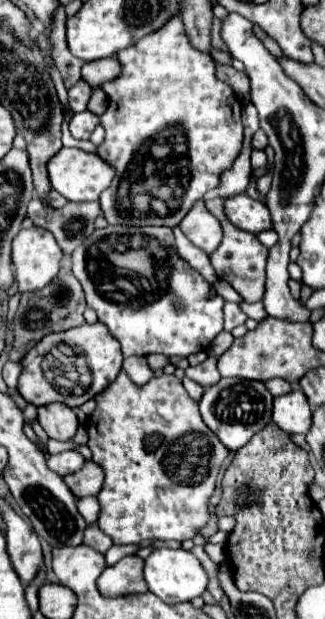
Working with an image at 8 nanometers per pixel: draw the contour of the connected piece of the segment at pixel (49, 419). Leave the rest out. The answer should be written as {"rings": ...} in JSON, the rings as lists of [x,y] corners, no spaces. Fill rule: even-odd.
{"rings":[[[60,403],[38,407],[38,423],[48,433],[48,437],[56,441],[72,439],[78,429],[78,417],[74,409],[60,405]]]}

